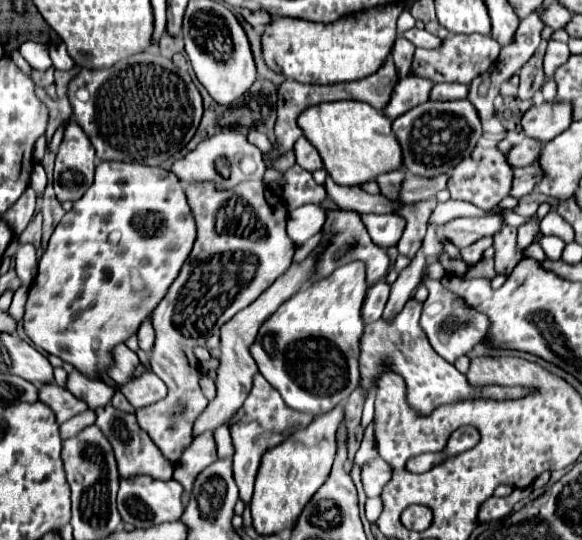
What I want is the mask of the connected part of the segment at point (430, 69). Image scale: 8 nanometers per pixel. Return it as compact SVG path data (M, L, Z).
M473 33L473 35L453 35L443 41L439 49L415 49L411 75L427 77L433 83L465 83L469 85L477 75L485 73L499 55L501 45L491 37Z

